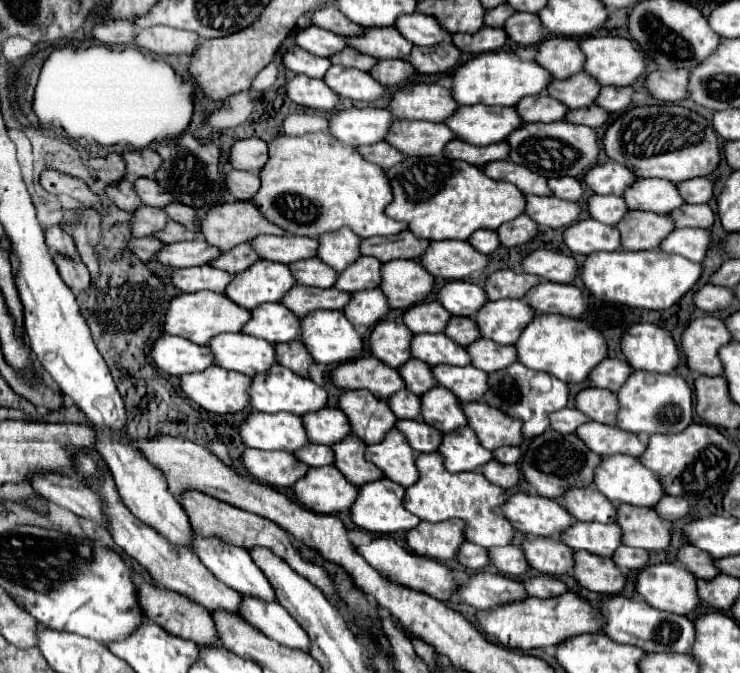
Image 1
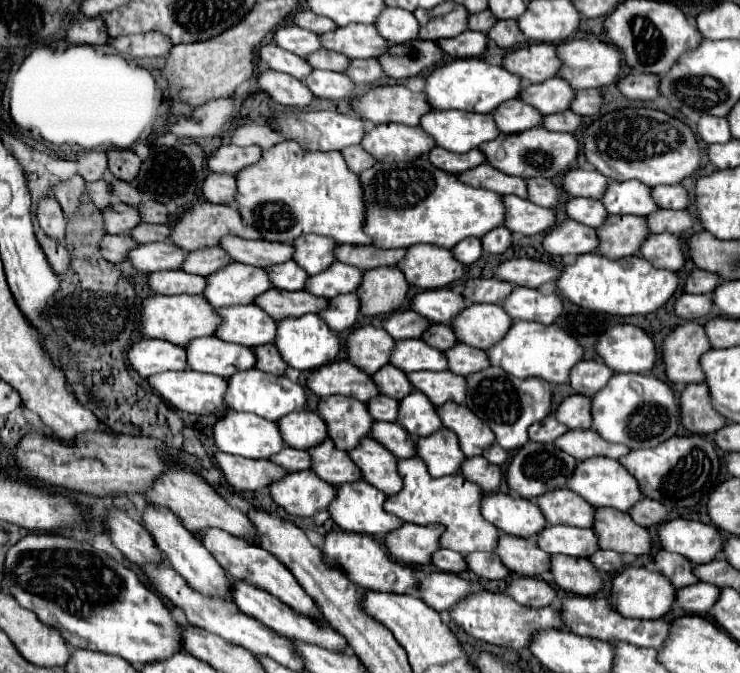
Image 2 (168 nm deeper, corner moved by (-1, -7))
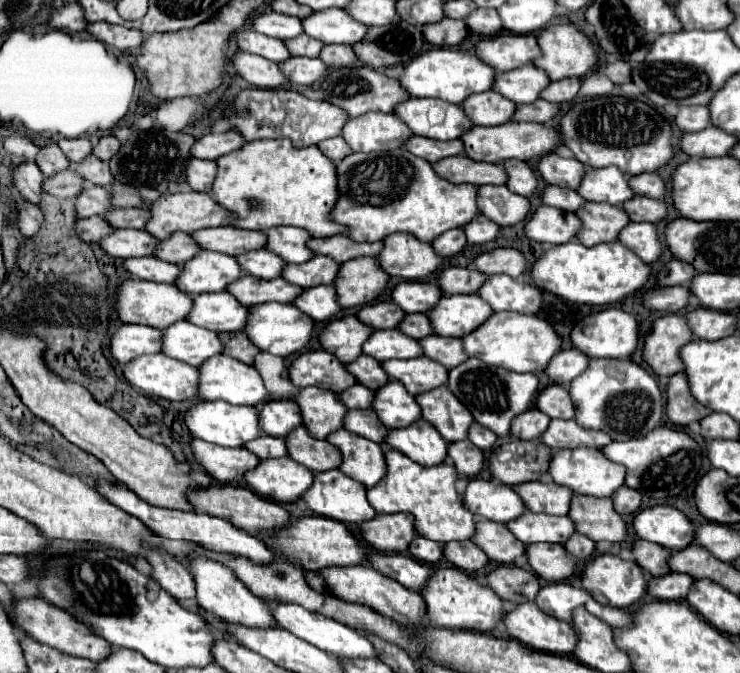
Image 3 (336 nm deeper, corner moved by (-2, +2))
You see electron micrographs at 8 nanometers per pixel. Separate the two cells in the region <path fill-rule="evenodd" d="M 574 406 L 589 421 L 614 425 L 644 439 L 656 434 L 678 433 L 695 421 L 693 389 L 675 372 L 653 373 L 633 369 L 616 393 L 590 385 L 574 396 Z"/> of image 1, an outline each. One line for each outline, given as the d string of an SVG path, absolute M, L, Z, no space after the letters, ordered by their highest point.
M633 369L615 394L617 412L614 427L638 437L645 439L656 434L678 433L695 421L693 389L675 372L653 373Z
M590 385L574 396L574 406L589 421L613 425L616 421L617 398L615 392Z

